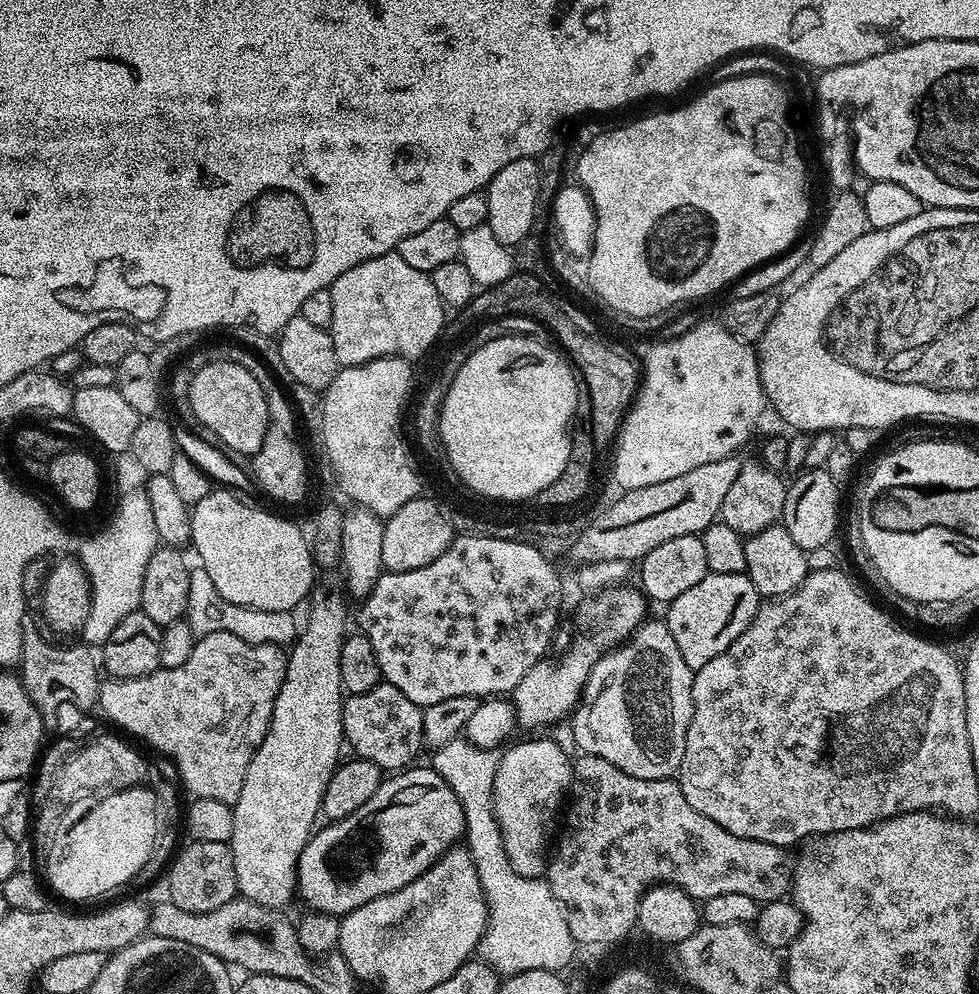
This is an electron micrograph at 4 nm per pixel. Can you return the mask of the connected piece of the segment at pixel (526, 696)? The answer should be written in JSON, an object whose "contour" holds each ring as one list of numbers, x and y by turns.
{"contour":[[608,587,589,595,589,600,582,601,576,608,576,641,553,664,548,658,539,660,526,678,518,682,510,694,510,703,516,710,516,722,521,729,547,729,571,717,584,694,593,666,604,657,605,652,619,648,625,640,630,639,644,623,646,597,639,587,626,587]]}

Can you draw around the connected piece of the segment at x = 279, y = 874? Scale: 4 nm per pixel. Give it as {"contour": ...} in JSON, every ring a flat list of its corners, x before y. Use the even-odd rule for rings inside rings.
{"contour":[[316,586,310,593,308,625,299,629,296,639,290,645,286,678,282,678,282,690,278,690,278,698,274,698,274,710,266,738,262,738,262,746,258,746,254,758,250,758,250,766,246,766,242,794,238,794,232,809,234,834,230,847,234,858,236,891,243,899,253,900,263,908,279,909,284,906,280,904,294,896,298,858,317,827,316,816,318,820,321,815,322,794,326,794,326,786,341,763,340,747,343,749,346,744,342,726,342,697,345,690,342,687,340,659,346,635,344,627,348,624,349,601,345,593,340,592]]}

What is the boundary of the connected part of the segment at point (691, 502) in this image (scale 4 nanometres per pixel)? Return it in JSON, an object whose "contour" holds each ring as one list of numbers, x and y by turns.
{"contour":[[733,454,718,462,706,462,706,466,698,466,679,478,670,478,670,482,658,482,658,486,642,486,625,492,624,497,599,519,596,527,587,535,581,534,576,546,576,560,639,562,654,550,654,546,662,546,662,542,670,542,670,538,694,536,706,531,717,523,722,502,726,502,726,494,730,486,734,486,734,478,738,478,742,467,740,458]]}

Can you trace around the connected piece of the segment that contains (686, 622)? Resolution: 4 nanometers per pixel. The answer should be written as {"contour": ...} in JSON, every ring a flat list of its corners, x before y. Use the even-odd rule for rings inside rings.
{"contour":[[709,572,698,582,698,586,690,586,683,594,678,594,671,604,667,605,666,623,670,634,674,634,674,642,678,642,678,651,686,666,693,670,706,666,710,658,718,658,746,626,759,610,762,597,754,590,754,582,750,582,747,574,718,574]]}

